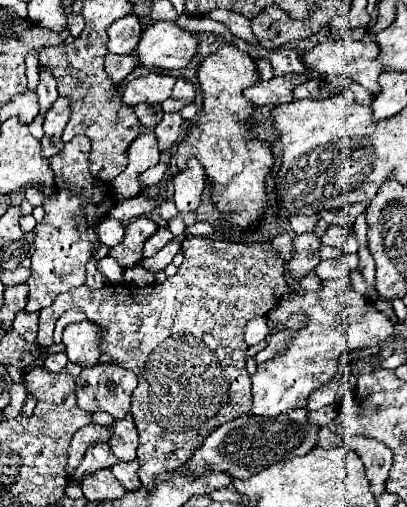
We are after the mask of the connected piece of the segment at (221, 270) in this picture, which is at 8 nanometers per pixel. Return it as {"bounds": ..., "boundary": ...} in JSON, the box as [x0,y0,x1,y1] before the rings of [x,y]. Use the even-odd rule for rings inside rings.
{"bounds":[38,237,288,491],"boundary":[[[188,237],[184,243],[182,243],[182,249],[184,249],[184,263],[178,267],[178,273],[174,277],[168,277],[164,283],[152,283],[152,285],[144,285],[144,287],[138,287],[138,285],[130,285],[130,283],[116,283],[116,285],[106,285],[102,289],[88,289],[86,285],[82,287],[76,287],[74,291],[66,291],[66,293],[60,293],[54,303],[50,307],[46,307],[40,311],[40,329],[38,329],[38,345],[41,348],[48,348],[54,344],[53,331],[55,323],[58,318],[68,311],[68,309],[82,309],[88,317],[88,321],[92,323],[98,323],[102,325],[106,331],[102,333],[102,343],[100,343],[100,349],[102,353],[110,355],[114,363],[118,363],[120,367],[126,367],[130,371],[136,373],[138,377],[138,387],[132,391],[132,417],[134,417],[134,423],[136,423],[136,429],[138,429],[138,435],[140,435],[140,441],[138,441],[138,463],[140,463],[140,469],[138,469],[138,475],[140,475],[140,481],[142,485],[152,491],[154,489],[154,475],[156,473],[162,473],[162,471],[176,471],[178,467],[182,467],[188,459],[190,459],[190,453],[202,445],[202,441],[210,435],[210,431],[218,429],[222,423],[228,423],[232,419],[236,419],[238,415],[242,413],[250,413],[250,407],[252,407],[252,399],[250,399],[250,375],[246,371],[246,351],[248,351],[248,345],[246,341],[242,339],[242,329],[246,327],[246,323],[254,317],[264,317],[266,311],[270,311],[270,307],[274,307],[274,303],[278,303],[278,299],[282,299],[286,293],[288,293],[288,279],[286,279],[286,271],[284,271],[284,261],[280,257],[280,253],[276,253],[276,249],[272,247],[272,243],[252,243],[252,245],[242,245],[242,243],[230,243],[230,241],[218,241],[218,239],[210,239],[210,237]]]}

